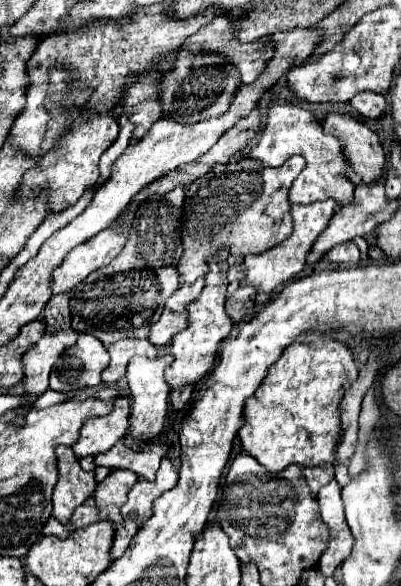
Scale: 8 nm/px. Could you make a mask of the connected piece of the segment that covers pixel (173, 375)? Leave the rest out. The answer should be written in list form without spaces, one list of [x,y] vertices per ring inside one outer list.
[[[224,260],[209,261],[208,265],[209,271],[205,277],[206,287],[202,289],[202,295],[186,307],[188,327],[184,331],[178,331],[170,343],[172,353],[174,353],[174,363],[166,367],[170,387],[180,387],[180,385],[200,381],[212,369],[216,353],[218,353],[218,345],[232,331],[232,325],[234,325],[232,319],[228,317],[228,313],[224,311],[224,301],[226,301],[229,284],[227,279],[228,264]]]

